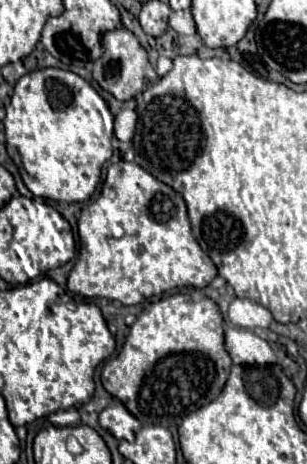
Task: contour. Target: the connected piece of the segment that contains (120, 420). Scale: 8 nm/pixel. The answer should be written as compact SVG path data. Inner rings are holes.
M112 401L100 413L100 425L108 433L112 433L116 439L126 439L126 441L134 441L136 431L142 427L140 421L134 415L130 415L120 401Z

